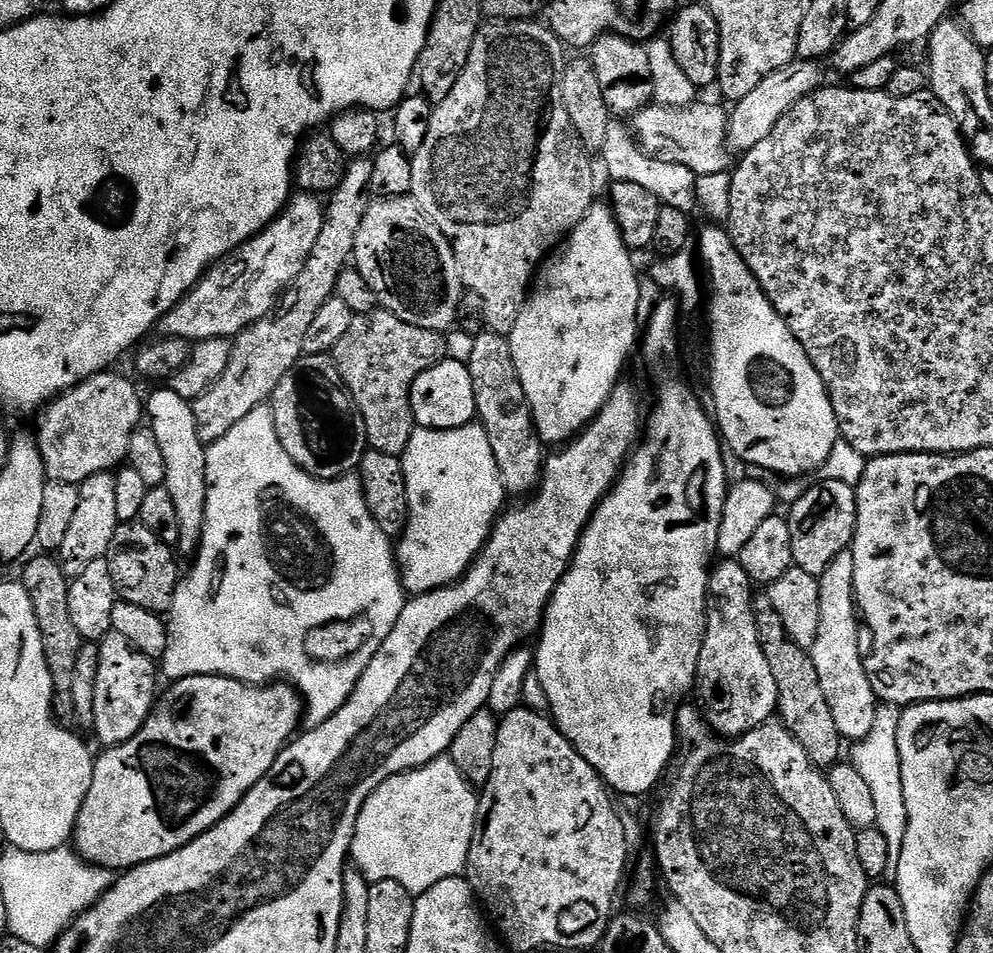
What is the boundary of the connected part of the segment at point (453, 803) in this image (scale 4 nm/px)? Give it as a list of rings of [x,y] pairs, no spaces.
[[[445,754],[436,760],[432,760],[426,766],[414,768],[411,772],[403,772],[386,782],[382,782],[382,786],[378,786],[378,790],[374,790],[374,794],[370,794],[370,798],[365,802],[358,814],[356,833],[352,839],[352,851],[350,853],[351,863],[359,868],[362,875],[372,884],[377,884],[383,880],[397,880],[402,882],[402,886],[406,886],[408,892],[413,894],[425,892],[430,890],[430,886],[438,886],[438,882],[442,882],[451,876],[459,876],[467,869],[470,846],[472,845],[473,836],[478,831],[478,817],[480,815],[480,800],[478,799],[477,789],[469,784],[466,777],[458,770],[458,766],[454,766],[451,755]]]

